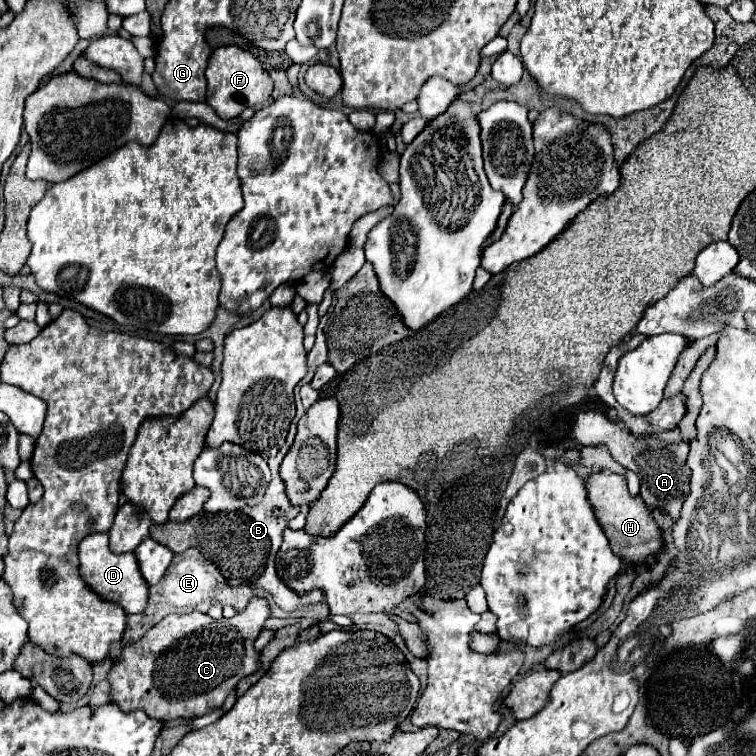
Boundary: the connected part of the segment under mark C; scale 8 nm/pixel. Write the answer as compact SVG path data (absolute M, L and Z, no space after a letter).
M252 599L248 607L234 617L212 619L206 613L188 613L188 615L168 615L158 625L148 629L148 633L124 647L122 657L114 661L112 671L108 673L108 681L112 687L112 701L122 711L144 711L150 719L156 721L172 721L180 717L202 717L212 709L220 707L226 695L236 687L236 683L258 669L260 655L254 651L254 641L262 631L264 621L268 619L268 601Z

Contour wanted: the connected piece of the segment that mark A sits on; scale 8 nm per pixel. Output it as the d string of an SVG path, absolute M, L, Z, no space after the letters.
M600 411L580 413L574 421L572 437L580 445L592 445L592 447L606 445L616 461L620 461L624 467L632 469L638 475L640 485L642 485L640 495L642 495L644 503L650 509L664 511L666 515L670 515L672 521L678 521L684 497L688 497L688 475L690 475L690 469L686 467L688 443L672 445L672 443L660 441L650 435L636 437L626 427L620 427L618 423L606 419L606 415L602 415Z

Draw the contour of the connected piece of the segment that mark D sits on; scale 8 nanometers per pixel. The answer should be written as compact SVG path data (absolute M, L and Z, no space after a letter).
M92 533L78 545L80 555L80 577L82 581L102 599L118 603L124 607L126 613L142 613L148 603L148 585L140 575L136 557L132 553L116 555L108 547L106 533Z

